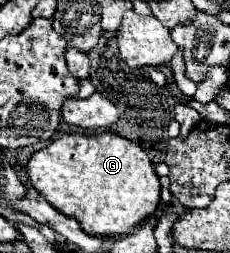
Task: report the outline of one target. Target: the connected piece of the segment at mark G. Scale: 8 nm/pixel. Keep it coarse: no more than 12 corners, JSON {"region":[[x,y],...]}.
{"region":[[64,134],[32,186],[92,236],[130,234],[160,204],[144,148]]}

